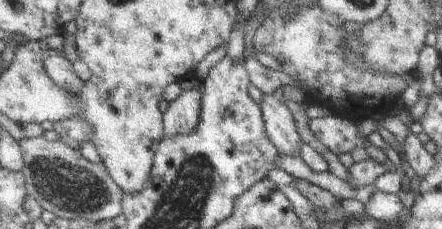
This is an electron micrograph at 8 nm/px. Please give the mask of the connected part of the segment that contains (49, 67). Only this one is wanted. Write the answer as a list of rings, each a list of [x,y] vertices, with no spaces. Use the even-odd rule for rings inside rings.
[[[46,56],[44,64],[48,76],[54,84],[70,96],[78,96],[85,87],[85,82],[74,73],[74,67],[66,56]]]

